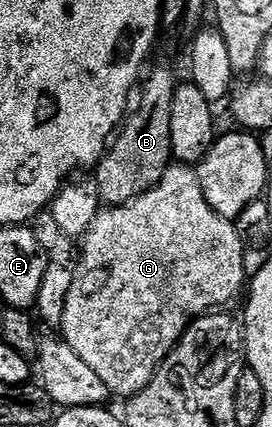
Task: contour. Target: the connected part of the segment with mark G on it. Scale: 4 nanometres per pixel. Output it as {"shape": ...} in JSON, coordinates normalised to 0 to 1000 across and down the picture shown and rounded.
{"shape":[[[625,386],[621,400],[599,412],[599,422],[585,422],[585,431],[526,459],[463,473],[456,482],[375,489],[335,525],[327,546],[313,550],[305,574],[313,578],[298,585],[298,625],[290,621],[279,625],[261,684],[246,684],[246,731],[235,733],[217,773],[232,785],[235,801],[279,824],[290,843],[309,843],[364,878],[364,890],[379,890],[379,899],[393,899],[393,909],[419,925],[485,927],[507,923],[563,888],[566,876],[588,867],[607,836],[651,813],[651,801],[680,782],[680,770],[721,745],[794,728],[801,721],[838,719],[827,717],[838,707],[864,705],[882,689],[890,696],[908,670],[893,562],[879,553],[868,527],[846,513],[794,501],[776,487],[776,478],[761,478],[761,468],[746,459],[746,440],[732,431],[732,412],[706,389]]]}

